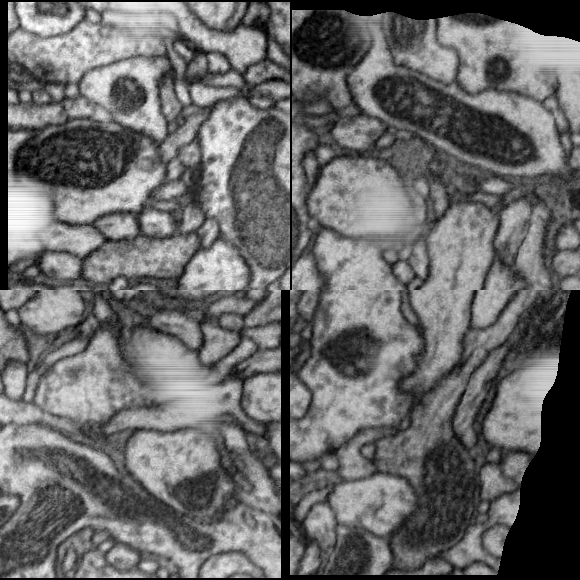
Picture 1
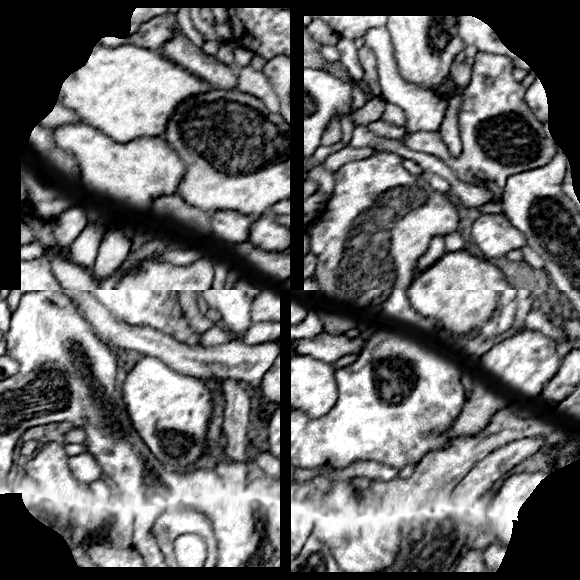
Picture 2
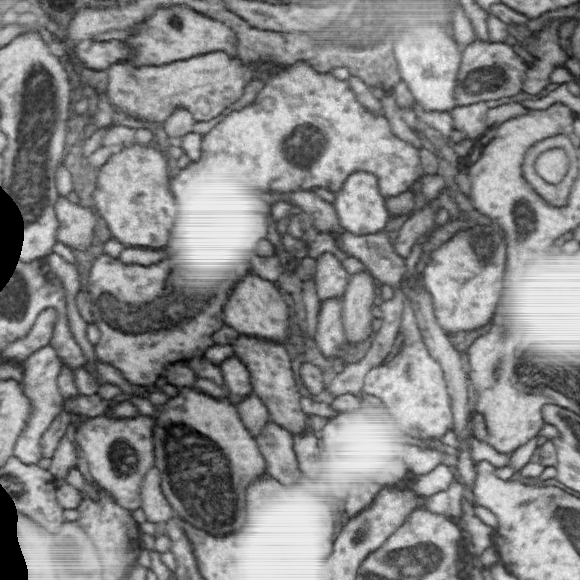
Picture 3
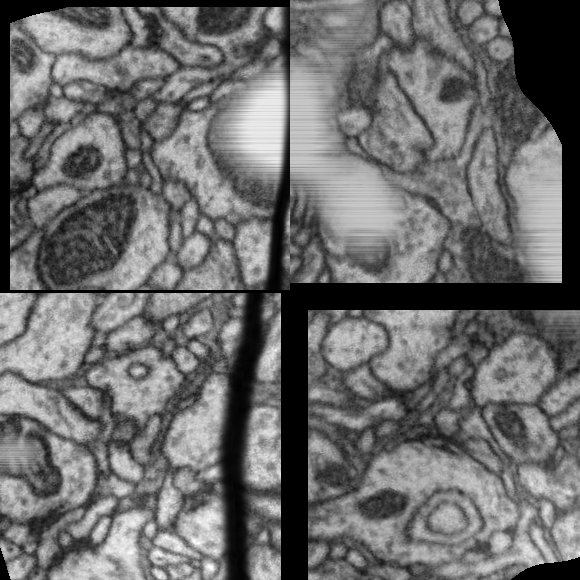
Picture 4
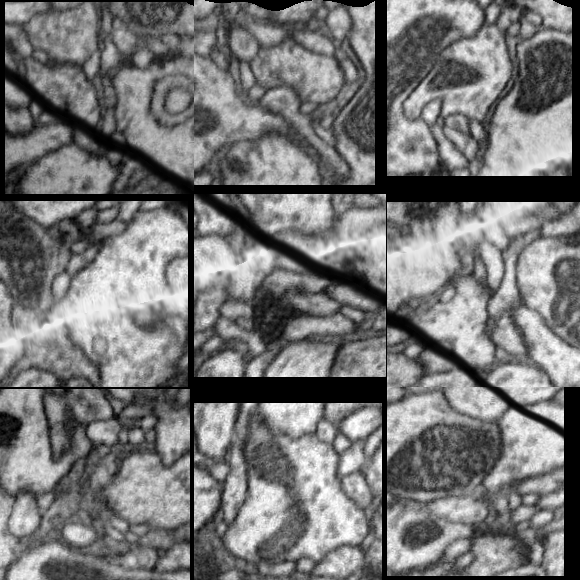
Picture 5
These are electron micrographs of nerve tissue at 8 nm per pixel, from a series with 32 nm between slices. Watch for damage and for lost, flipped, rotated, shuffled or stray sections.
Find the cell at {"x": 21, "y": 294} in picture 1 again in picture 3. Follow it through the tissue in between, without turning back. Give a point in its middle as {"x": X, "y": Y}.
{"x": 361, "y": 495}

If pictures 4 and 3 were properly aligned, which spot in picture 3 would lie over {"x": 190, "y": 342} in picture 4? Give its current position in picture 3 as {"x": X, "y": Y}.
{"x": 327, "y": 393}

